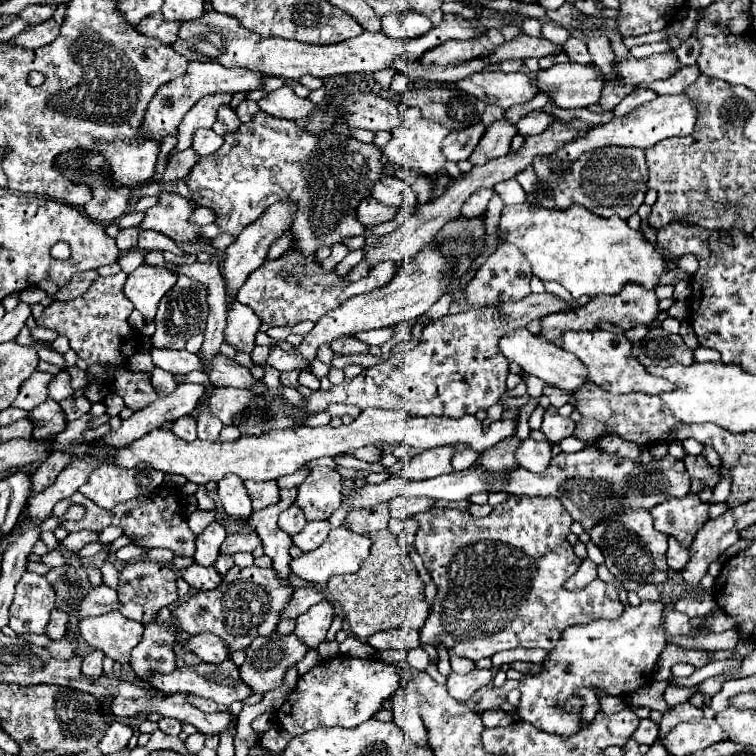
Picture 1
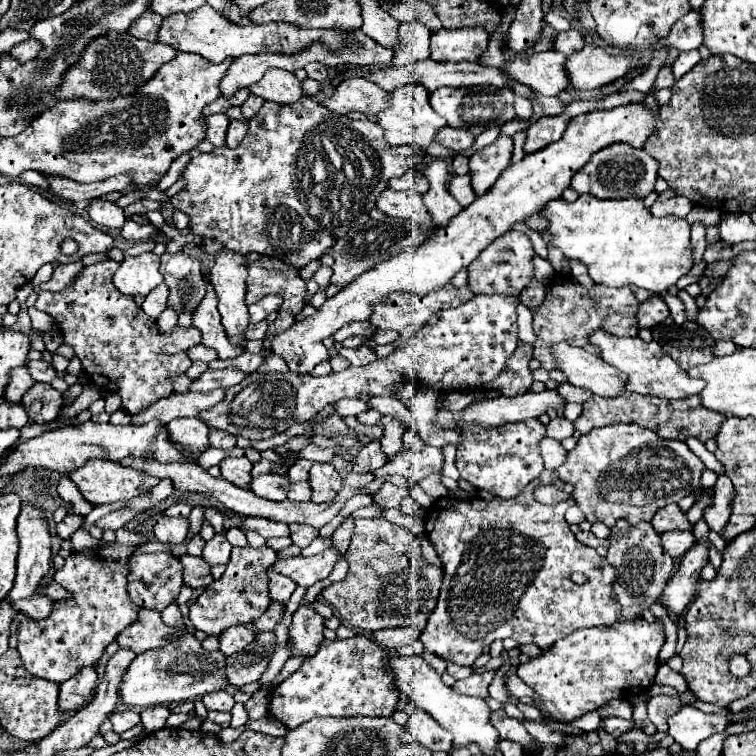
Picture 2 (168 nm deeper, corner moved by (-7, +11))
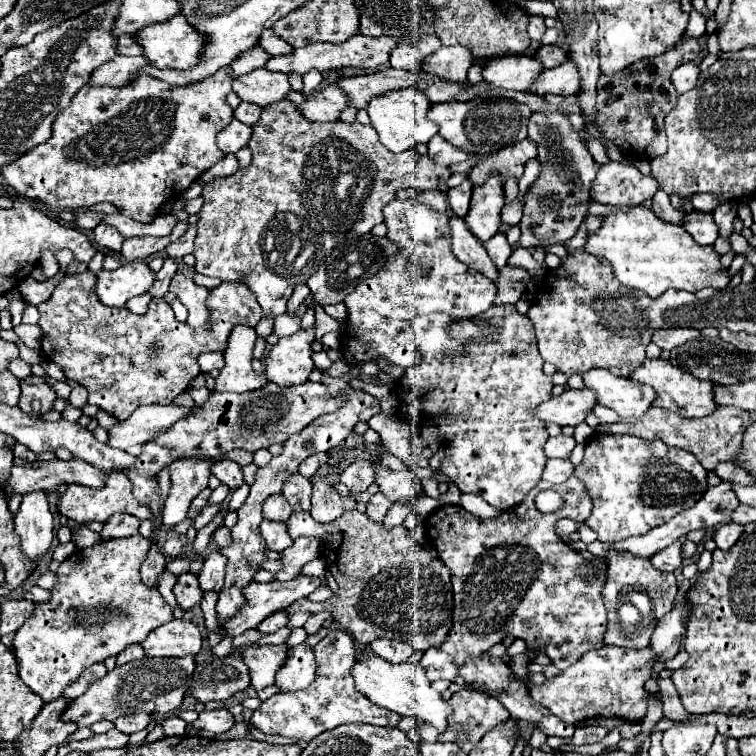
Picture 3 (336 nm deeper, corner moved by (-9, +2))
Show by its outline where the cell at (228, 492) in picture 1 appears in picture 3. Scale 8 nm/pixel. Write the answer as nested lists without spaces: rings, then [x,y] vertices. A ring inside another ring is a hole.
[[[218,459],[212,463],[212,475],[218,477],[224,485],[228,485],[232,491],[238,489],[244,481],[242,481],[242,469],[240,465],[236,465],[234,461],[230,459]]]

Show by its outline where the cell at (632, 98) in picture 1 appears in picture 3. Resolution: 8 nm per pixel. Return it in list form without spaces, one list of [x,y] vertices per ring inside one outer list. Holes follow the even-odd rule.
[[[684,63],[684,65],[680,65],[680,67],[674,69],[672,83],[674,83],[674,87],[676,87],[678,93],[686,93],[686,91],[690,91],[696,85],[698,77],[700,77],[698,65],[696,63]]]

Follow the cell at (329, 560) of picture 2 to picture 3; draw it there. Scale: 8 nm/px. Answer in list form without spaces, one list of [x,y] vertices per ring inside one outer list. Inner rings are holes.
[[[298,575],[296,579],[284,581],[284,583],[282,583],[282,581],[270,581],[270,583],[256,583],[256,581],[252,581],[252,583],[248,583],[248,585],[244,587],[244,591],[242,591],[246,603],[238,609],[236,615],[232,615],[228,621],[220,623],[220,627],[222,627],[222,631],[226,633],[226,637],[232,639],[232,637],[240,635],[240,633],[244,633],[244,631],[248,631],[248,629],[254,629],[254,627],[256,627],[260,621],[264,621],[268,615],[272,615],[272,613],[276,613],[276,611],[286,611],[288,605],[292,605],[294,601],[298,601],[298,599],[302,599],[302,597],[308,597],[316,587],[320,587],[320,579],[308,577],[308,575]]]

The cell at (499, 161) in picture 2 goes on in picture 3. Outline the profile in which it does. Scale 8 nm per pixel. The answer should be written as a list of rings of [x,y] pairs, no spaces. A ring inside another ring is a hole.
[[[492,175],[482,187],[474,187],[470,211],[464,217],[464,223],[480,243],[486,243],[490,237],[496,235],[500,227],[502,205],[504,205],[504,189],[500,177]]]

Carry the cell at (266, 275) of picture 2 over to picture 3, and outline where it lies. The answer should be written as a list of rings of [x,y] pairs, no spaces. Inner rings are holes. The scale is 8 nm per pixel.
[[[82,271],[76,275],[66,275],[52,291],[50,299],[38,305],[40,311],[40,329],[42,329],[42,353],[44,359],[62,367],[66,379],[76,381],[86,387],[88,403],[110,413],[118,421],[130,417],[136,407],[142,405],[168,405],[180,393],[184,393],[194,377],[198,377],[198,355],[210,351],[224,351],[228,337],[234,325],[254,327],[262,319],[262,310],[258,308],[256,295],[246,285],[240,283],[220,283],[210,291],[206,307],[210,311],[208,325],[204,329],[194,329],[174,317],[172,307],[164,299],[152,299],[144,315],[134,315],[128,309],[112,309],[96,301],[94,291],[96,277],[92,271]]]

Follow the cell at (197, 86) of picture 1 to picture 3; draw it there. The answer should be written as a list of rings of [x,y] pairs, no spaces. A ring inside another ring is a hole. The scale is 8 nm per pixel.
[[[224,67],[222,71],[216,71],[214,75],[198,81],[196,85],[188,85],[184,89],[172,89],[172,85],[164,85],[164,81],[156,81],[154,77],[138,77],[136,81],[128,83],[126,87],[98,87],[98,85],[84,85],[70,101],[70,105],[66,109],[62,109],[56,117],[56,121],[52,123],[52,137],[44,143],[38,145],[36,149],[32,149],[30,153],[26,153],[24,157],[20,157],[20,161],[14,161],[12,165],[4,167],[4,179],[8,181],[8,185],[22,197],[28,199],[40,199],[46,205],[50,205],[52,209],[78,209],[78,207],[92,207],[96,203],[112,203],[116,205],[116,209],[140,223],[152,223],[156,219],[156,215],[160,215],[160,209],[164,207],[164,203],[168,203],[170,199],[180,199],[180,195],[206,171],[210,169],[214,163],[218,163],[220,159],[224,159],[224,153],[220,151],[218,155],[218,145],[216,145],[216,133],[222,131],[224,127],[230,125],[232,121],[232,111],[230,105],[226,103],[226,95],[232,91],[232,77],[228,73],[228,67]]]

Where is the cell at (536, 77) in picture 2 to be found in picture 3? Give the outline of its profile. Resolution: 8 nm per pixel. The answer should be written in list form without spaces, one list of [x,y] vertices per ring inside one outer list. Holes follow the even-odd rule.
[[[514,53],[488,59],[482,69],[482,77],[492,87],[526,91],[542,69],[544,67],[540,67],[540,61],[534,57],[528,57],[526,53]]]

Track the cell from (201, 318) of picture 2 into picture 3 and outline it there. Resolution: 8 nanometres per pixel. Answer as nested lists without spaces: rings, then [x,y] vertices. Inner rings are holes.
[[[176,273],[170,283],[170,291],[180,299],[180,303],[188,309],[188,325],[202,327],[208,321],[208,309],[206,309],[206,299],[210,289],[198,287],[190,277]]]

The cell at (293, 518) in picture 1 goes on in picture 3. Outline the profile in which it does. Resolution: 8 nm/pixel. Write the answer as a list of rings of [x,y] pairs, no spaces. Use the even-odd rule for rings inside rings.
[[[292,473],[286,483],[282,485],[282,495],[286,497],[286,501],[290,503],[290,507],[298,513],[298,511],[310,511],[310,493],[312,493],[312,485],[306,477],[302,477],[300,473]]]

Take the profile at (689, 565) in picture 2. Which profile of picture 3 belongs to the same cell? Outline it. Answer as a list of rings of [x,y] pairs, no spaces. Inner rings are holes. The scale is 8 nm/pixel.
[[[676,603],[674,609],[664,615],[650,639],[650,649],[656,653],[658,661],[668,661],[672,659],[680,647],[682,647],[682,637],[684,637],[684,603]]]

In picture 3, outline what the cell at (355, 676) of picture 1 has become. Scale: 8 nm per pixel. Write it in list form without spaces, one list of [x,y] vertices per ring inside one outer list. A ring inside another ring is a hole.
[[[330,631],[316,647],[316,679],[308,689],[296,693],[276,693],[266,699],[250,717],[252,727],[266,735],[286,735],[294,739],[312,741],[324,731],[330,731],[344,723],[370,723],[382,727],[396,727],[400,721],[398,713],[372,705],[362,693],[354,689],[352,681],[352,665],[354,659],[354,641],[344,631]]]

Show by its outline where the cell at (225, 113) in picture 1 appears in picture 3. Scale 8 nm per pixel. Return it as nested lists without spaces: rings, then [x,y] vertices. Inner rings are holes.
[[[226,155],[224,161],[218,161],[214,167],[210,167],[210,169],[200,177],[200,185],[204,187],[204,185],[212,183],[212,181],[218,179],[218,177],[230,177],[230,175],[236,173],[236,169],[238,169],[236,157],[234,157],[234,155]]]

